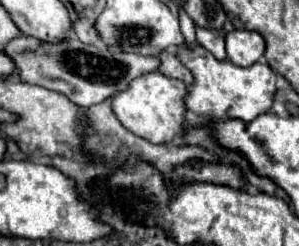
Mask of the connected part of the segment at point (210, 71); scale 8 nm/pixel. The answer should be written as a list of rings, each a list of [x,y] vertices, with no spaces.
[[[179,45],[177,47],[177,59],[191,71],[193,75],[193,85],[187,89],[187,97],[185,97],[185,107],[189,111],[193,111],[199,117],[205,119],[243,119],[243,121],[253,121],[257,115],[271,111],[271,103],[273,103],[273,95],[277,91],[275,87],[275,73],[273,69],[265,63],[265,61],[257,61],[249,67],[237,67],[231,61],[219,61],[215,59],[207,49],[203,49],[201,45],[195,45],[193,49],[187,45]]]

